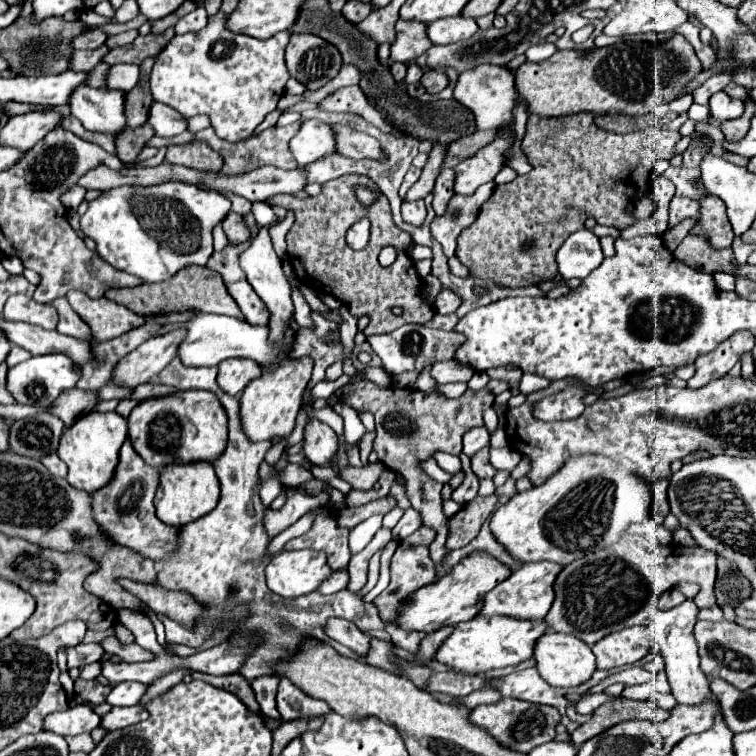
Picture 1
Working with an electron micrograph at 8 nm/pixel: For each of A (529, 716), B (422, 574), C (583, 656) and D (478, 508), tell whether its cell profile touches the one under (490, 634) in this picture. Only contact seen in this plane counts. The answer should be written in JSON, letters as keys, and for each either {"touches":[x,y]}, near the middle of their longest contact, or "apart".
{"A":"apart","B":"apart","C":{"touches":[535,641]},"D":"apart"}

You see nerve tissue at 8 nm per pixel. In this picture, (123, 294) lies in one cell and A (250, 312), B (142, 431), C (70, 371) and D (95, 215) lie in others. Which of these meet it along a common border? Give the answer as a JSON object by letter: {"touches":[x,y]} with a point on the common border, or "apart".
{"A":{"touches":[234,301]},"B":"apart","C":"apart","D":{"touches":[175,273]}}

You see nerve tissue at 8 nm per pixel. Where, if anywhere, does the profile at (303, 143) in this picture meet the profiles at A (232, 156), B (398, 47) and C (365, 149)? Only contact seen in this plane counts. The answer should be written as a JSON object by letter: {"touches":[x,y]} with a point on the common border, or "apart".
{"A":{"touches":[288,145]},"B":"apart","C":{"touches":[333,136]}}

